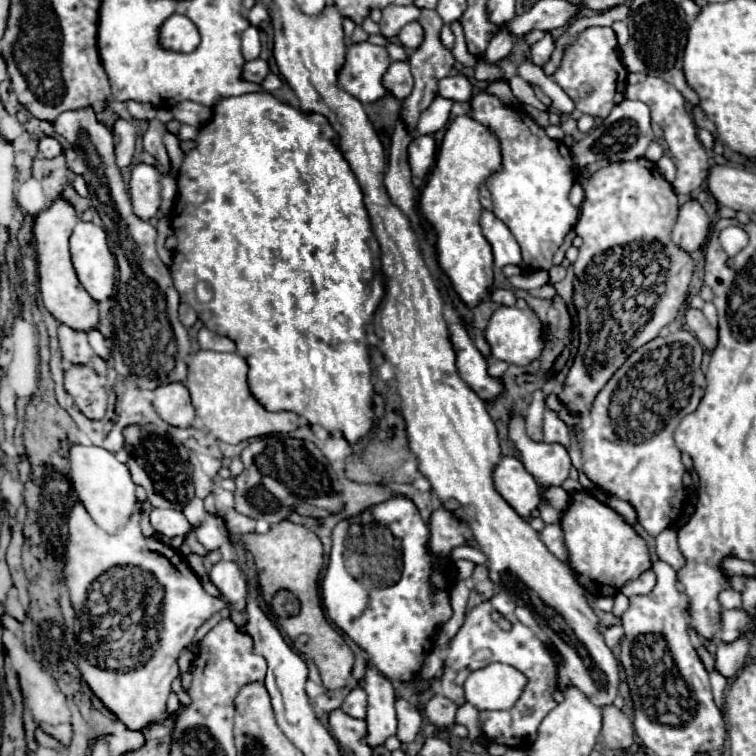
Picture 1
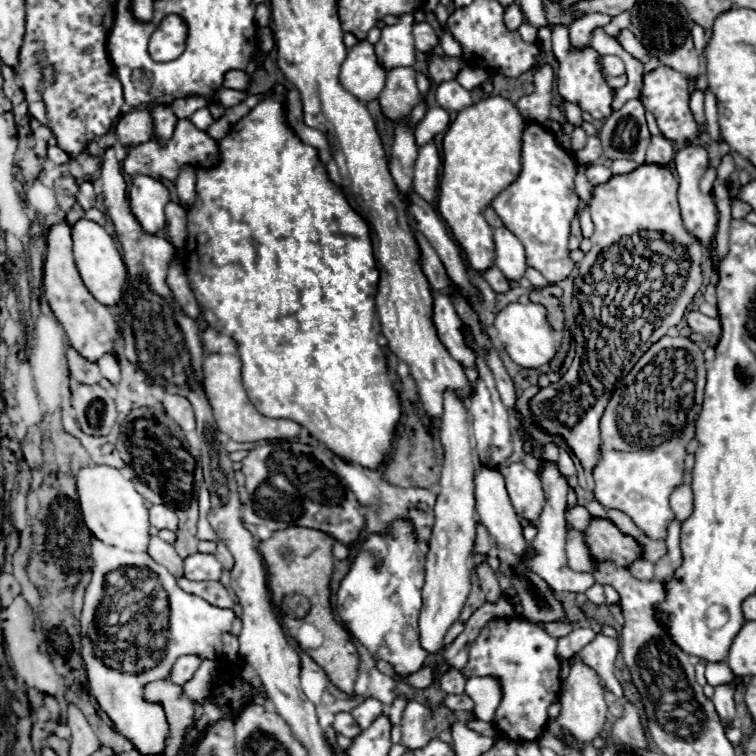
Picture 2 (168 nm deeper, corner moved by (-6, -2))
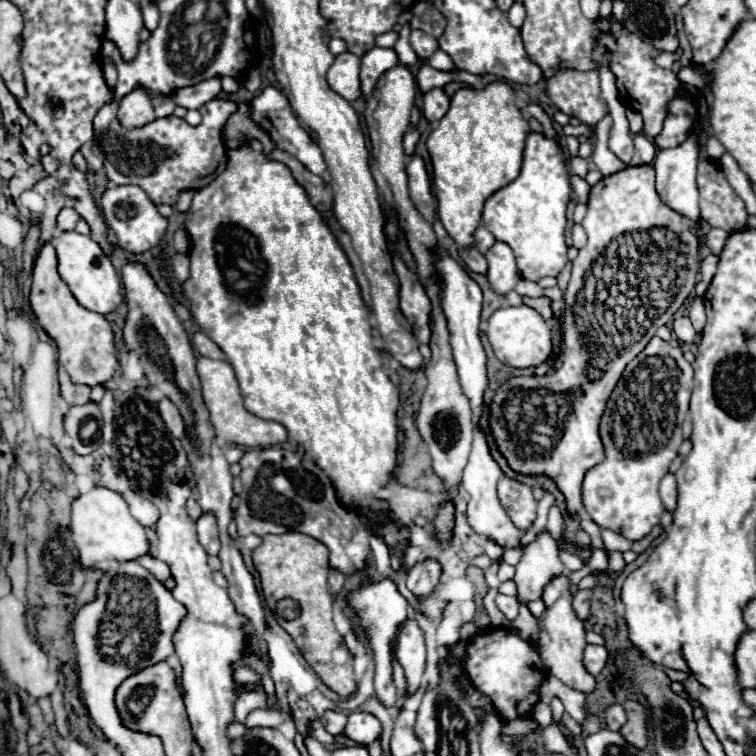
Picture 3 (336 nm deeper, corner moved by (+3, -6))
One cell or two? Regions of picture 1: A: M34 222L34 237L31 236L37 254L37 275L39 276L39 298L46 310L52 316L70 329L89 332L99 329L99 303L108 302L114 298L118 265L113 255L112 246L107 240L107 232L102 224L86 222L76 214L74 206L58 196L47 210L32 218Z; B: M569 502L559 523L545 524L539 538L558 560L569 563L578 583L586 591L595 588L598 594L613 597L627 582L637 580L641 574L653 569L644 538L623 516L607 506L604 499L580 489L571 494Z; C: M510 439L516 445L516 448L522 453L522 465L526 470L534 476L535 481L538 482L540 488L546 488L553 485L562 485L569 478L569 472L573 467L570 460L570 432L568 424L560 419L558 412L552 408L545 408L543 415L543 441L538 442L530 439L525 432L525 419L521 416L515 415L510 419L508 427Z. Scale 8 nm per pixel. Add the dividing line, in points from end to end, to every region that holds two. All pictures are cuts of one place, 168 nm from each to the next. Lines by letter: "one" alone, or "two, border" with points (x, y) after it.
A: two, border (83, 219), (73, 228), (69, 235), (70, 261), (79, 283), (98, 303)
B: two, border (559, 522), (563, 542), (568, 562)
C: two, border (543, 441), (558, 442), (567, 449)

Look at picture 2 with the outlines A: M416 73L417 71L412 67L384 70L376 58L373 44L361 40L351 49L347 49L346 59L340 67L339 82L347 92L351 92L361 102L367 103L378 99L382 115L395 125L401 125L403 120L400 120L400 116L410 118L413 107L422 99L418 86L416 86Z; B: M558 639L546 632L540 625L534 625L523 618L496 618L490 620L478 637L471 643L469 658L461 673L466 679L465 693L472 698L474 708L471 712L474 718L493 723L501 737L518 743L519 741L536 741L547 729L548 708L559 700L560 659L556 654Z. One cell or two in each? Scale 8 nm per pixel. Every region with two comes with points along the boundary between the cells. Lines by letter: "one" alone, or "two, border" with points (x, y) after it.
A: two, border (387, 71), (383, 88), (377, 98)
B: two, border (465, 678), (471, 675), (491, 675), (498, 681), (501, 700), (494, 713), (493, 722)

